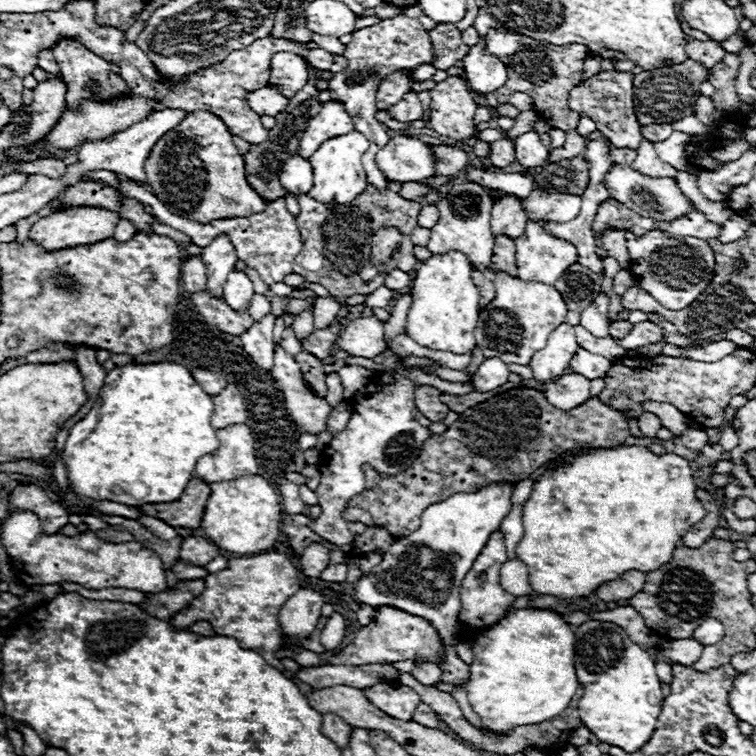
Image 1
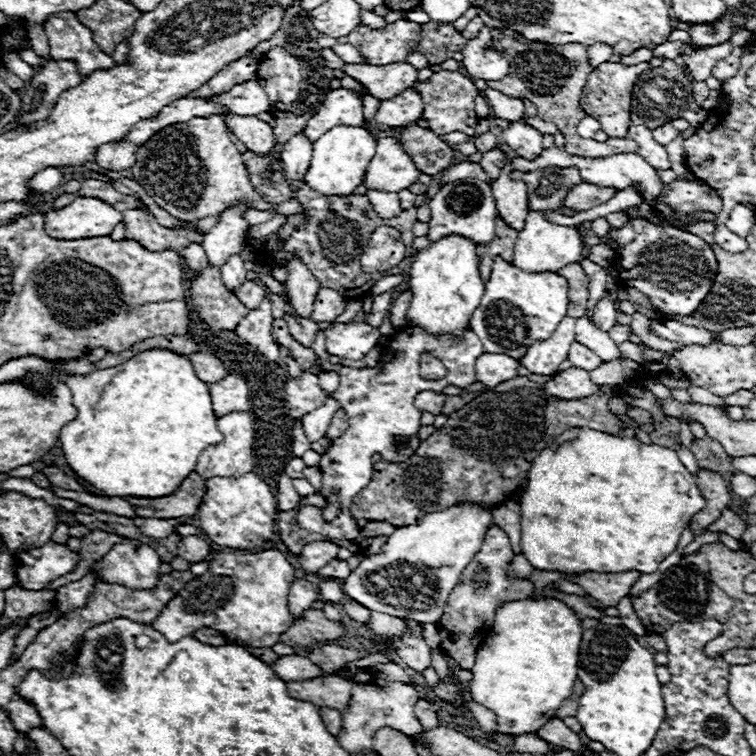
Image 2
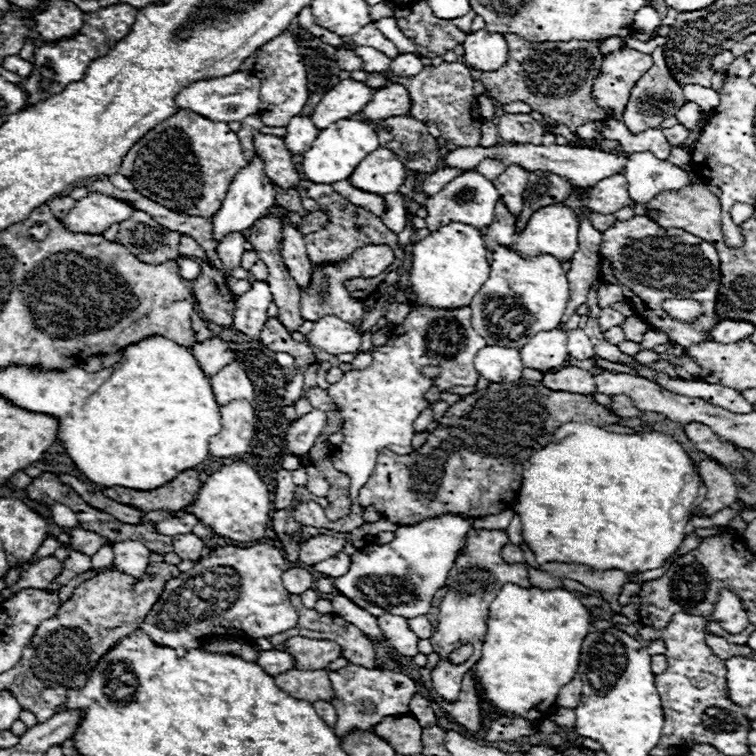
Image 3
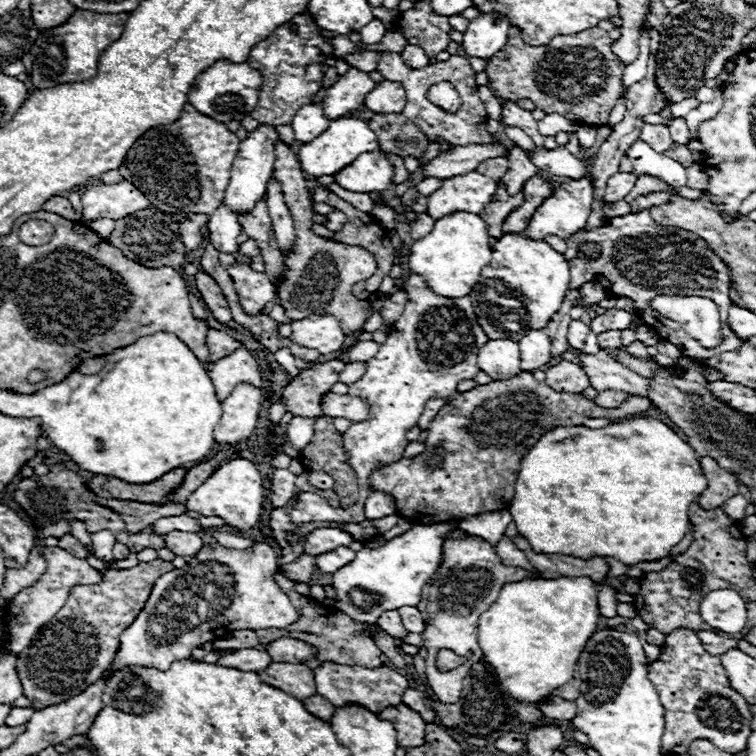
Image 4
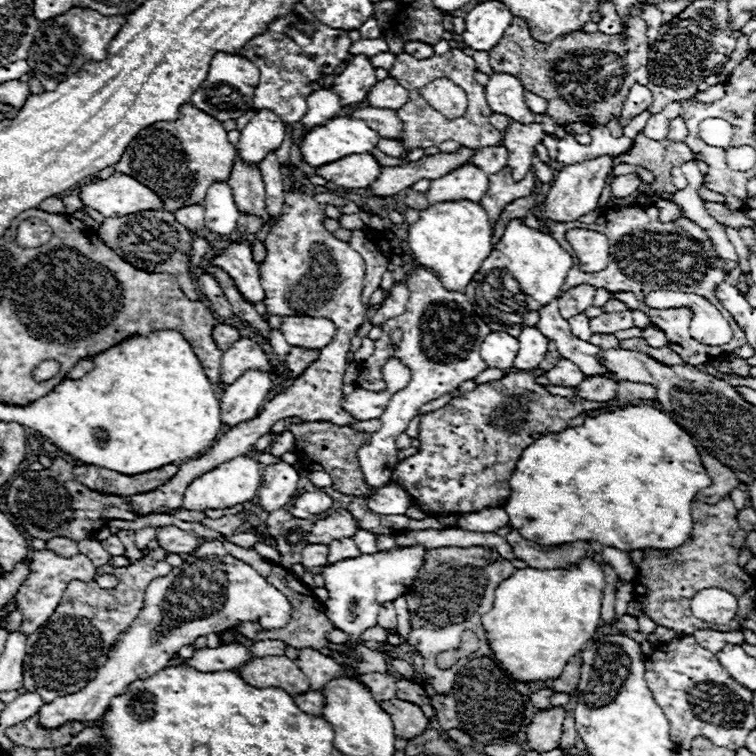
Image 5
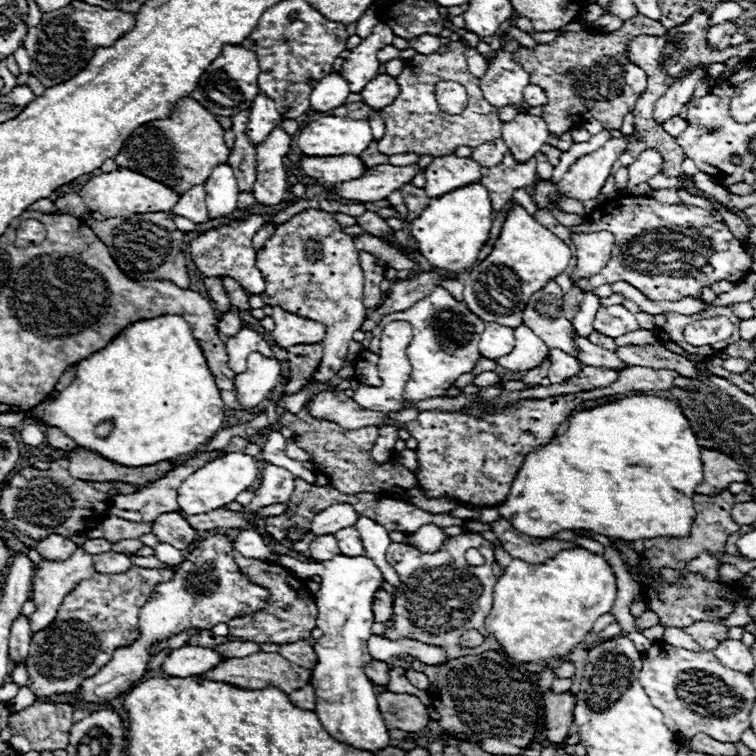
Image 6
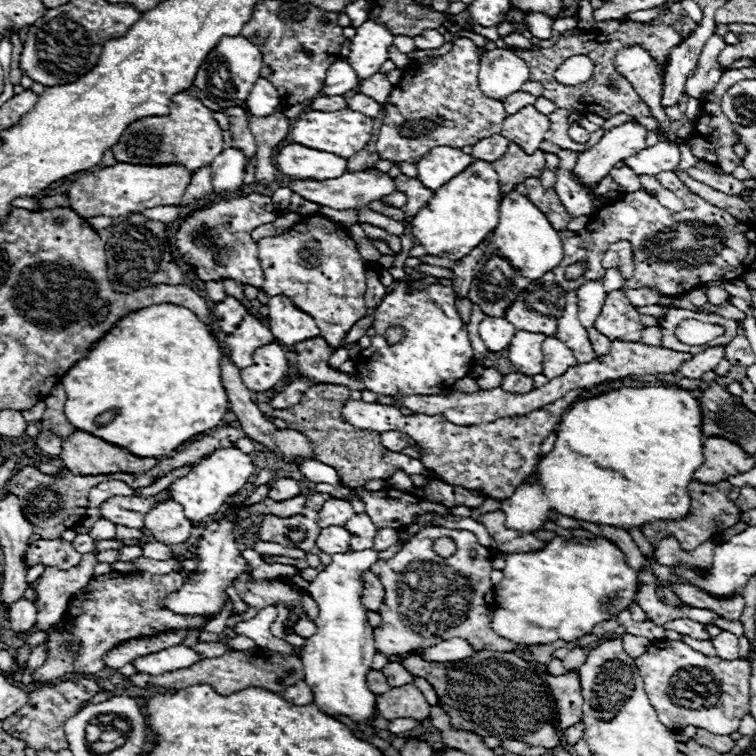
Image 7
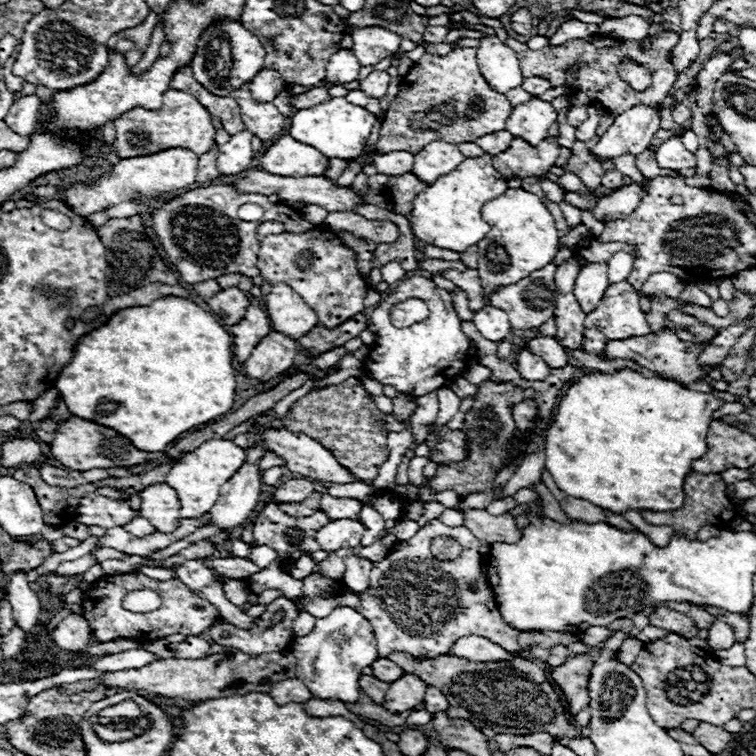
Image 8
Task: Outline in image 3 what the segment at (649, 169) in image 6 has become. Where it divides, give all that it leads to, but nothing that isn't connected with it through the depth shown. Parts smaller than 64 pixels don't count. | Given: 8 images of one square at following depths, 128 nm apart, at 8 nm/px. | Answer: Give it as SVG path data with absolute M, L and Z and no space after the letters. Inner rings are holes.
M616 174L610 178L600 180L596 186L590 188L590 202L588 206L594 212L600 214L612 214L616 210L630 206L630 194L628 194L628 182L624 174Z

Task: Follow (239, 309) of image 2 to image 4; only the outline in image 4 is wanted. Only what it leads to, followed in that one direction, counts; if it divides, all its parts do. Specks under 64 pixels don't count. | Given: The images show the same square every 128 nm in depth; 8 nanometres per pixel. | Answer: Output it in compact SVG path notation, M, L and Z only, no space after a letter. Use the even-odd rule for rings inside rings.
M198 272L196 274L196 288L204 300L204 304L210 308L212 316L226 324L232 320L232 314L230 314L230 308L228 308L228 302L220 290L220 286L214 282L212 276L208 276L206 272Z

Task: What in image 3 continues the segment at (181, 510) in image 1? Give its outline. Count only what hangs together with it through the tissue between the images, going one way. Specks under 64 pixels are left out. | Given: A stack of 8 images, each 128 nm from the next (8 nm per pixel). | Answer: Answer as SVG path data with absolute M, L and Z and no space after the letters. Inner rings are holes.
M184 470L180 472L180 476L176 476L174 480L170 480L168 484L156 488L156 490L132 490L132 488L122 488L122 486L114 486L114 488L104 488L104 496L128 504L128 506L136 506L140 510L166 510L166 512L178 512L184 510L186 506L190 506L196 498L196 492L200 490L200 480L198 480L198 472L196 470Z

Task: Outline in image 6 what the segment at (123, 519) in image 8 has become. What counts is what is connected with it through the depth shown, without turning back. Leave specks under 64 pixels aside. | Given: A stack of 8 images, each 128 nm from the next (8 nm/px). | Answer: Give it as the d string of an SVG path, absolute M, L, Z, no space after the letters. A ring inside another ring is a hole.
M204 452L198 458L192 458L186 466L180 466L172 470L168 476L160 478L158 482L150 484L144 490L138 490L134 494L118 494L110 500L108 514L114 514L118 518L130 520L130 522L152 522L156 516L164 512L178 510L178 486L186 480L188 474L196 472L196 468L202 468L208 460L218 458L220 454Z

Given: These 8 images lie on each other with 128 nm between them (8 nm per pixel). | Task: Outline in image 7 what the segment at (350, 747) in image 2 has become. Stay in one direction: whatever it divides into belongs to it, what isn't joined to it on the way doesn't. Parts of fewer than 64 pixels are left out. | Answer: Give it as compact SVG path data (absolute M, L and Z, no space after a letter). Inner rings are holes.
M268 606L258 612L258 618L254 620L244 620L234 626L234 632L240 636L246 636L254 640L260 648L270 648L272 652L284 652L292 654L292 646L280 638L274 638L270 634L270 624L276 620L276 608Z

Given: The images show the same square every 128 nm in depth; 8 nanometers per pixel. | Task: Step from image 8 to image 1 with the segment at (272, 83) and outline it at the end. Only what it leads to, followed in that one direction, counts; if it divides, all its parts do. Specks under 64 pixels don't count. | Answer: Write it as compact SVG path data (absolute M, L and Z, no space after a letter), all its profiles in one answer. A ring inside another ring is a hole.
M226 234L214 238L208 246L202 248L202 256L204 256L206 272L208 272L206 288L212 294L222 294L224 280L226 280L228 272L234 270L236 260L238 260L236 250L234 250L230 238Z

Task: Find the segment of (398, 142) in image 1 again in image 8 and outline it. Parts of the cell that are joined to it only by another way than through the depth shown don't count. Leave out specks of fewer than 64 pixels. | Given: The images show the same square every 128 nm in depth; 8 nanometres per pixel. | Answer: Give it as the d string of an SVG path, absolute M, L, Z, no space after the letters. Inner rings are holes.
M292 136L278 138L260 158L262 170L278 176L320 176L328 166L328 158L316 148L296 142Z

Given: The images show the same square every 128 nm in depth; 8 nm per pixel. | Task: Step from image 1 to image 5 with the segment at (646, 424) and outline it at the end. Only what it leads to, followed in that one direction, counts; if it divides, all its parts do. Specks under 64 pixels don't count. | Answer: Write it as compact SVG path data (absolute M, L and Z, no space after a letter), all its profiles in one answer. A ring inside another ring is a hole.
M600 374L588 376L576 386L576 394L596 402L612 400L612 396L616 394L616 380L612 380L610 376L600 376Z

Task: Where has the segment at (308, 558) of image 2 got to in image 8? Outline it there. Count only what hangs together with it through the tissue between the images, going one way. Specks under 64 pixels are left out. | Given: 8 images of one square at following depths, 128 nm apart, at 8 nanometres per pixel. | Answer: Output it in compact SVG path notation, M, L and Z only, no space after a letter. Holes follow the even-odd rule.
M324 494L322 496L322 512L330 520L342 520L342 518L354 518L362 510L362 502L354 498L334 498Z

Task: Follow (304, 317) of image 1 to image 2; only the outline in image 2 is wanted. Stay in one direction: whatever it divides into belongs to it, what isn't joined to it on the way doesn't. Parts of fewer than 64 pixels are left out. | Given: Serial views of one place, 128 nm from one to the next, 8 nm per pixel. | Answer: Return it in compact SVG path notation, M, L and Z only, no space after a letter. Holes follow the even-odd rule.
M294 258L288 262L286 266L288 270L288 280L286 280L286 288L290 294L290 302L294 306L294 310L302 316L310 316L312 314L312 304L314 304L314 296L320 288L320 282L312 276L312 272L300 262L300 258Z

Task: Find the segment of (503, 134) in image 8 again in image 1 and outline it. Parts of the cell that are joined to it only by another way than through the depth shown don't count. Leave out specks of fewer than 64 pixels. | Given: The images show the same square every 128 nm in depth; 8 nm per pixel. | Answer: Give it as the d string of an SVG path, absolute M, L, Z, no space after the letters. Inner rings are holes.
M494 140L490 142L490 162L494 168L506 168L514 162L514 142Z

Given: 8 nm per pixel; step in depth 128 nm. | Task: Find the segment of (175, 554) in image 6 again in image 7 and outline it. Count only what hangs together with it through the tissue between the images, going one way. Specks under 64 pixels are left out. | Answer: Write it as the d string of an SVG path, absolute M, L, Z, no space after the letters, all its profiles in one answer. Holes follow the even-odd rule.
M158 542L158 544L148 544L148 546L144 546L142 548L142 556L144 558L156 558L156 560L166 560L166 558L172 558L172 550L166 546L166 544L162 544L162 542Z

